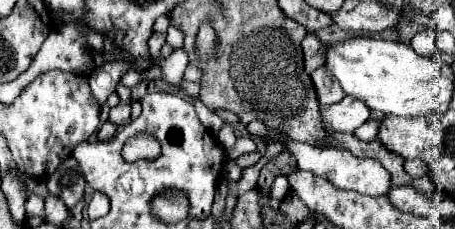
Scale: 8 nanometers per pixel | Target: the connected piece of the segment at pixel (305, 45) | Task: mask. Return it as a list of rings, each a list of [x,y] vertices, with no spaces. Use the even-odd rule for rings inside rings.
[[[313,33],[305,35],[305,39],[301,43],[301,49],[303,49],[303,59],[305,59],[307,73],[313,73],[317,67],[323,65],[323,43]]]

